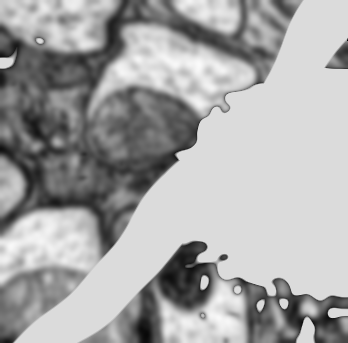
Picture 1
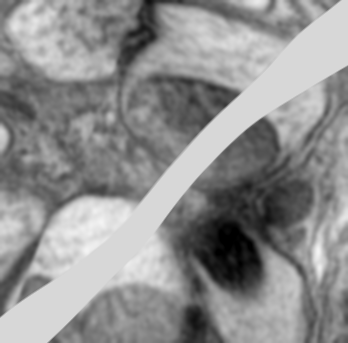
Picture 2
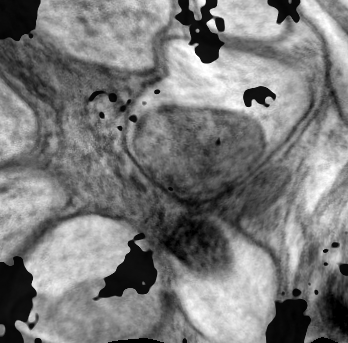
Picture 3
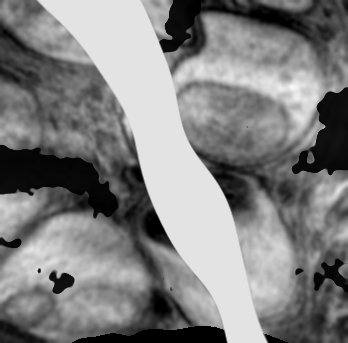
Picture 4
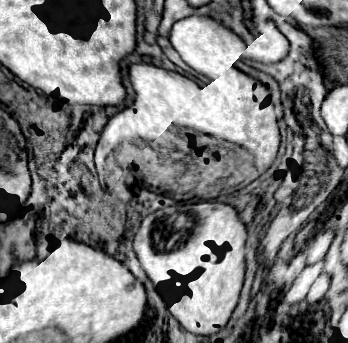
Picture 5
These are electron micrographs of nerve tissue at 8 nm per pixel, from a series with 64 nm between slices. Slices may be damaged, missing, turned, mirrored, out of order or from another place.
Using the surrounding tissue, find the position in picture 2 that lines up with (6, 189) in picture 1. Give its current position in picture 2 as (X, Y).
(32, 212)

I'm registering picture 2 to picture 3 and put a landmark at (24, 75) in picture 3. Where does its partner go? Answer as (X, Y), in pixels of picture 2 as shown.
(5, 101)

